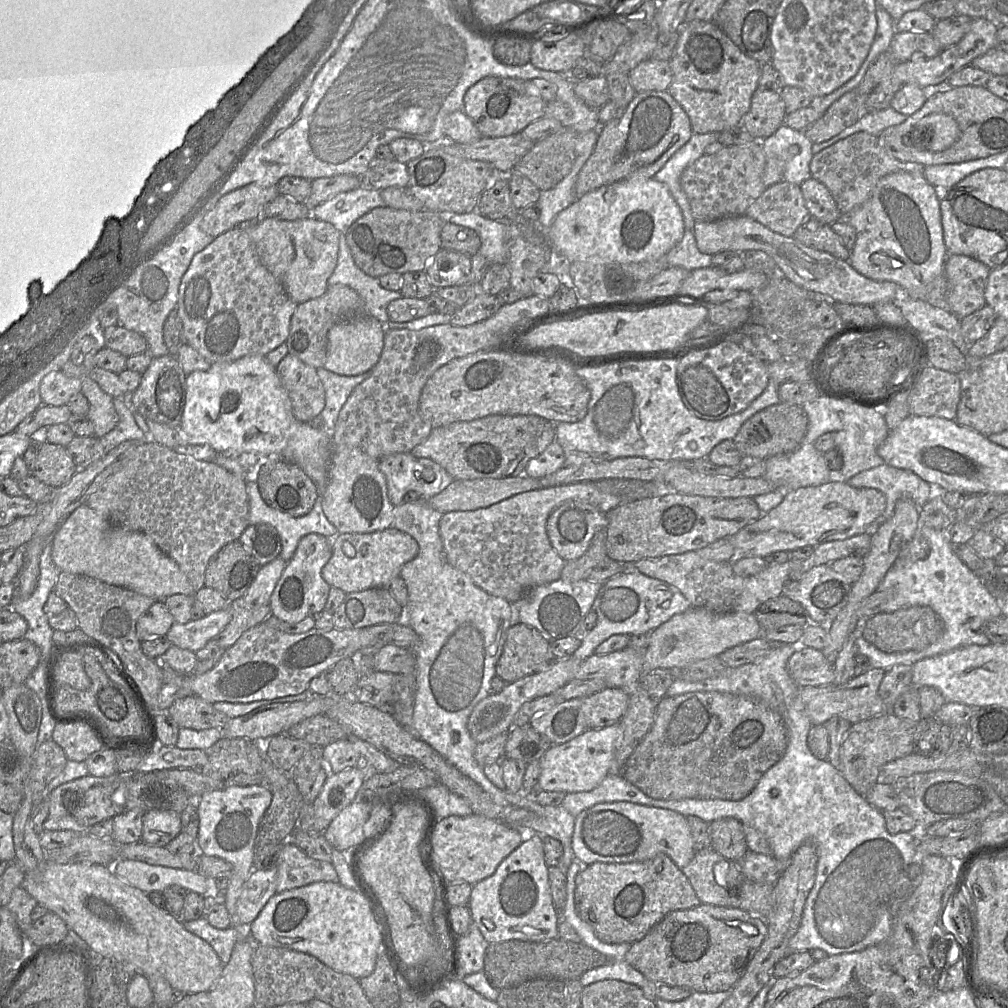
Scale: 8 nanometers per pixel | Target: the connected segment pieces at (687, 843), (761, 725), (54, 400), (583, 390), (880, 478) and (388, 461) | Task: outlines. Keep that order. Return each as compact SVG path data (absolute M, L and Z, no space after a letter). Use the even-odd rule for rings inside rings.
M627 801L602 802L580 812L574 824L575 860L585 865L646 861L664 853L683 870L696 853L686 817L666 808Z
M718 691L664 696L657 702L654 723L626 761L622 775L647 796L660 800L742 800L785 754L788 732L781 715L761 701Z
M62 371L47 374L40 385L42 404L46 406L63 406L69 399L81 392L80 378L71 377Z
M511 349L488 350L457 358L440 367L427 380L418 403L422 419L433 429L455 422L473 421L493 415L535 415L556 426L560 422L576 423L587 414L590 391L567 360L551 357L533 357Z
M888 464L862 471L847 483L856 488L874 488L885 495L886 508L875 526L879 526L893 515L896 502L900 498L908 497L921 508L935 494L935 489L930 483L912 471Z
M411 452L384 457L379 461L379 468L386 478L388 497L393 506L401 505L404 495L409 491L415 491L423 499L428 500L454 481L454 478L438 463L428 458L416 458Z

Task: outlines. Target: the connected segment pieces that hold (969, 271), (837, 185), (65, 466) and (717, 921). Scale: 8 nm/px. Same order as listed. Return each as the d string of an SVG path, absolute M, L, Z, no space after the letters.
M948 254L944 274L948 281L948 310L959 319L985 306L985 288L991 269L966 255Z
M867 132L853 133L813 154L809 164L811 176L826 186L842 216L866 201L884 175L896 171L923 173L923 167L919 163L896 159L886 151L878 136Z
M41 441L37 443L37 456L29 470L31 476L58 489L70 481L78 468L66 447Z
M712 904L674 910L662 918L641 940L631 944L624 960L656 984L680 986L692 992L729 991L738 982L768 934L766 919L738 907Z

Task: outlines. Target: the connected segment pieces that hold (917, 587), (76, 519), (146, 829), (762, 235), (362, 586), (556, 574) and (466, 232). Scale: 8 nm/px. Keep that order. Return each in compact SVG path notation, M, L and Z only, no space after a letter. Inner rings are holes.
M922 524L920 532L929 542L929 553L924 559L919 559L909 566L893 565L889 569L877 588L887 594L888 602L883 612L868 619L863 637L857 639L858 654L868 657L872 669L880 668L887 671L897 664L913 666L919 660L962 646L987 645L991 642L984 634L983 626L1006 610L1006 607L989 593L976 573L959 558L947 531L936 530Z
M86 504L76 508L56 531L52 541L52 559L60 572L93 577L107 584L132 590L158 601L175 594L189 596L195 594L192 585L177 563L164 554L148 535L113 527Z
M150 809L142 817L143 843L166 846L181 832L180 814L172 810Z
M745 215L715 221L696 221L692 232L698 250L704 254L713 256L724 251L763 251L774 260L778 272L789 281L835 302L873 306L897 299L896 283L870 279L856 271L848 260L841 260L827 252L805 246L794 237L773 232Z
M393 527L371 533L340 533L332 540L332 556L322 568L321 576L330 587L338 588L346 594L371 588L388 588L390 582L400 576L402 566L414 559L418 551L419 545L413 537Z
M581 481L524 492L487 508L448 512L443 514L439 524L447 561L456 569L468 574L473 582L488 594L517 605L533 588L552 583L561 577L566 562L550 543L546 522L555 508L569 500L588 503L605 514L623 503L619 496L600 491L595 482Z
M445 223L440 234L441 247L469 257L477 254L481 247L478 234L467 227Z

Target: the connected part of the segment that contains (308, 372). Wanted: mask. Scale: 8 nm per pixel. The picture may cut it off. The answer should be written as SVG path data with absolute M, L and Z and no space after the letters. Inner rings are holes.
M287 354L275 367L294 417L311 423L325 406L325 391L315 368Z

